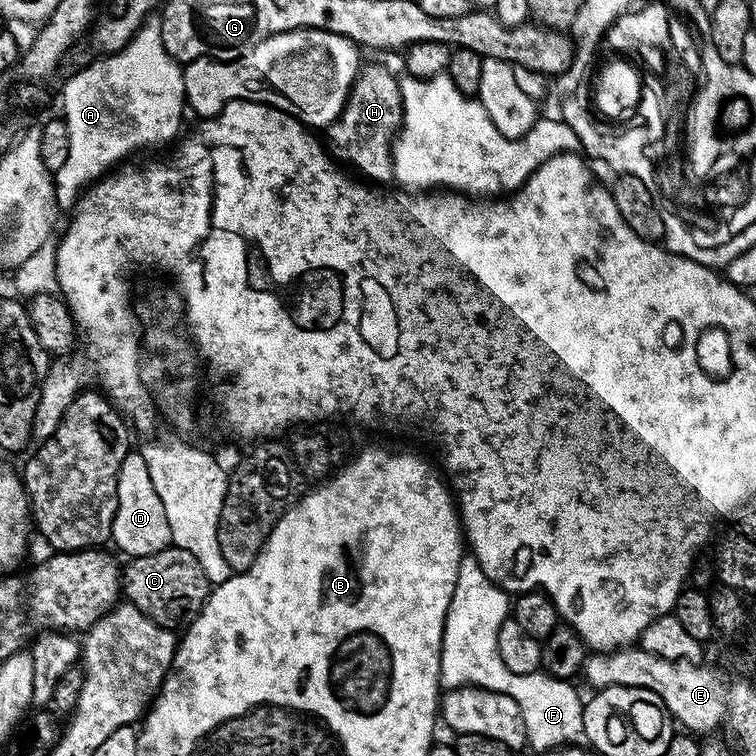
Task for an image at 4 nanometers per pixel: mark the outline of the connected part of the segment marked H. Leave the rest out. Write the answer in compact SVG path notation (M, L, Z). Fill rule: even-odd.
M365 63L356 75L356 81L352 83L342 114L326 129L326 147L333 160L347 166L365 181L375 182L380 186L387 185L384 183L393 179L392 141L400 131L403 116L397 73L392 73L380 64Z

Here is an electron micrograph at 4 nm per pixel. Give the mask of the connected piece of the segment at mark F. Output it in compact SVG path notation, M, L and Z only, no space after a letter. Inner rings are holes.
M466 554L458 566L458 582L454 582L454 598L450 598L450 606L444 623L444 637L440 647L440 682L445 689L450 688L485 688L498 694L506 694L518 702L518 710L522 710L522 722L526 722L528 735L527 747L536 752L551 753L553 748L565 746L584 746L588 744L586 726L584 725L585 701L576 693L576 684L570 680L555 680L553 676L535 672L534 674L514 674L506 670L506 662L502 662L502 654L498 654L498 630L504 620L510 616L510 596L490 578L486 578L486 570L471 554Z

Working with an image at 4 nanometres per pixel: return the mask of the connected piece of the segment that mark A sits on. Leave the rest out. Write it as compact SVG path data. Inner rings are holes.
M150 14L144 20L143 26L126 47L116 53L96 58L96 61L74 75L65 84L62 92L62 114L71 143L67 148L66 160L54 172L55 196L59 209L64 212L73 209L80 191L101 179L107 171L122 161L129 159L129 155L142 146L166 142L174 137L180 126L182 112L186 110L184 96L183 67L162 45L161 20L156 14Z

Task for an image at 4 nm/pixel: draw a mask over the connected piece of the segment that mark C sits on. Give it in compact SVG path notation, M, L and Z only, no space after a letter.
M176 545L163 548L157 554L131 557L121 571L121 591L136 609L142 610L152 621L173 630L185 627L195 620L204 608L212 585L198 558Z

